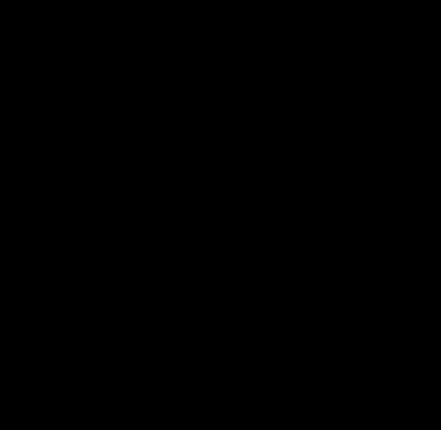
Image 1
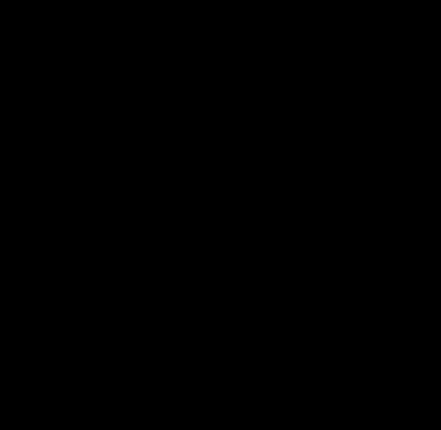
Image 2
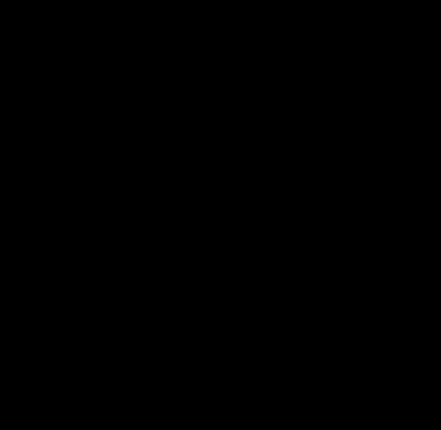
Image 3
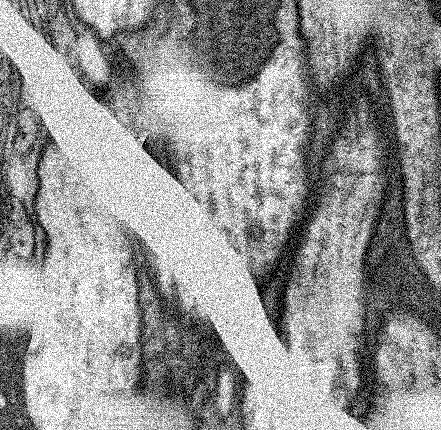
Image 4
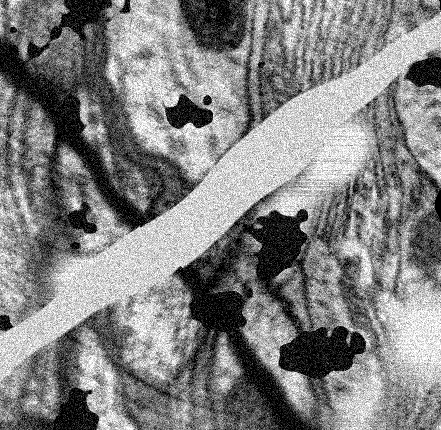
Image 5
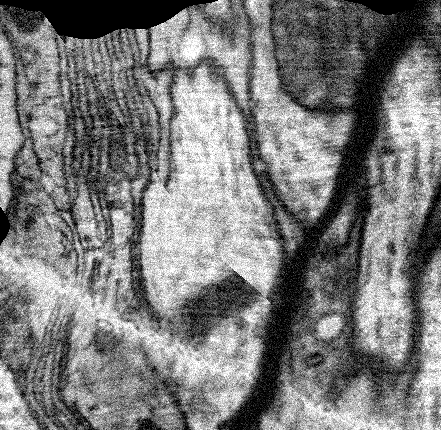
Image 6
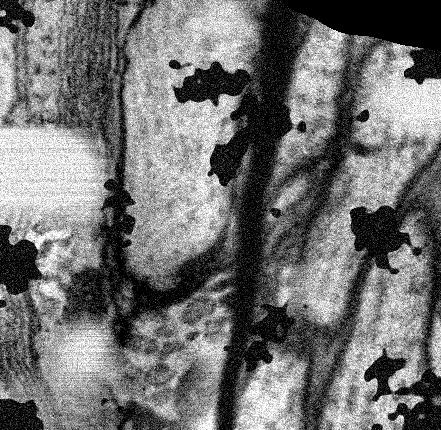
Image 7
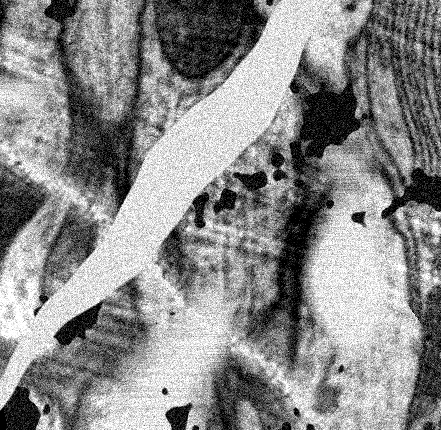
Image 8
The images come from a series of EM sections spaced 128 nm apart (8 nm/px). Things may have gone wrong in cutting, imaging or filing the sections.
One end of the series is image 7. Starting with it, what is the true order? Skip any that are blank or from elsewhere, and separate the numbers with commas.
7, 6, 4, 8, 5

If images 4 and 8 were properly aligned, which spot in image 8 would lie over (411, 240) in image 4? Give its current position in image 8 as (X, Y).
(44, 246)

